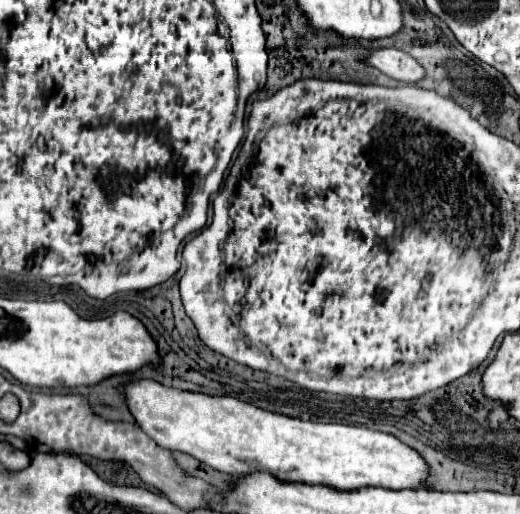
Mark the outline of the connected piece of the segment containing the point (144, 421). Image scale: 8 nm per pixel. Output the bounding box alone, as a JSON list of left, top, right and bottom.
[126,380,430,492]

